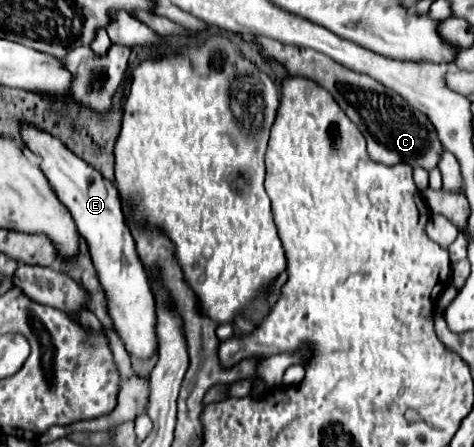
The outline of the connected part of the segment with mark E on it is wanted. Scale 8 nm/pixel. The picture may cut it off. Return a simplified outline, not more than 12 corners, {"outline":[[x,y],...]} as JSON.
{"outline":[[47,131],[25,149],[73,215],[127,353],[151,357],[155,299],[117,187]]}

